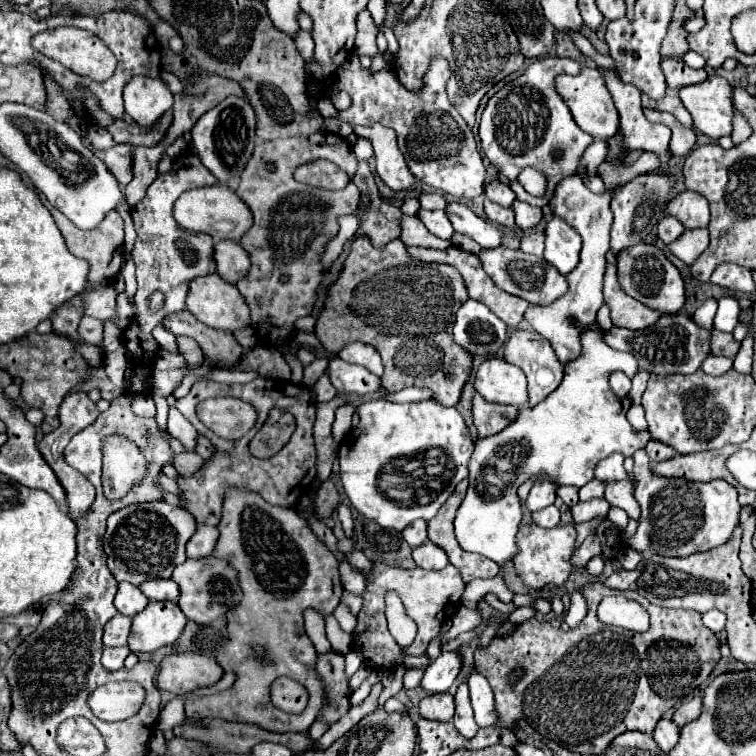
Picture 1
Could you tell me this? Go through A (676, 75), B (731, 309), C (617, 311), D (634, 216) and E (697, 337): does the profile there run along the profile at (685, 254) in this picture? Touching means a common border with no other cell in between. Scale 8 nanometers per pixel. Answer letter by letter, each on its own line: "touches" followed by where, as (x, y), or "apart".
A: apart
B: apart
C: apart
D: apart
E: apart

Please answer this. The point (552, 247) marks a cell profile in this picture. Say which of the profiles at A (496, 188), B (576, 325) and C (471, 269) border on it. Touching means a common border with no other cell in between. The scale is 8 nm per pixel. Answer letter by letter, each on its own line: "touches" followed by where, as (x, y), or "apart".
A: apart
B: touches (578, 234)
C: apart

